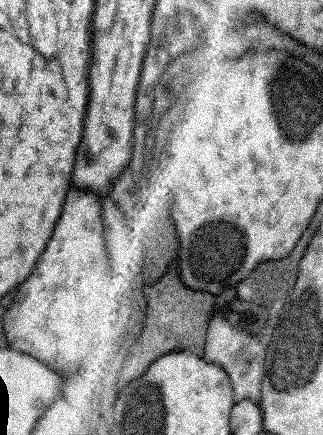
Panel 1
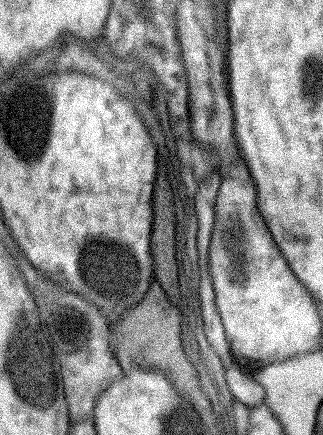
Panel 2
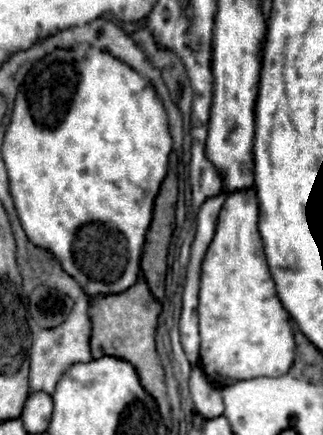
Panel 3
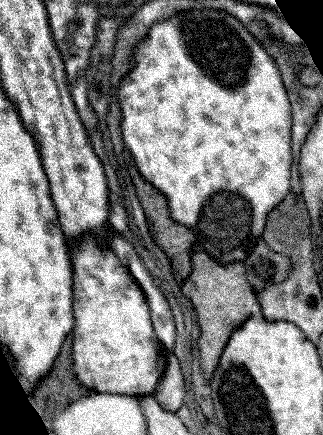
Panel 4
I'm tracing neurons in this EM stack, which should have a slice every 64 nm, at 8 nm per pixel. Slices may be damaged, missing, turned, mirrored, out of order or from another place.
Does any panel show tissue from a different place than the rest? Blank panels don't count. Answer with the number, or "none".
none

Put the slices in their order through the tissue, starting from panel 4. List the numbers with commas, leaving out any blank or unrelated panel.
4, 1, 3, 2

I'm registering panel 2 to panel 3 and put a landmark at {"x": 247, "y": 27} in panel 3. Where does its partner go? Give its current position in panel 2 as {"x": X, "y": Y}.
{"x": 205, "y": 13}

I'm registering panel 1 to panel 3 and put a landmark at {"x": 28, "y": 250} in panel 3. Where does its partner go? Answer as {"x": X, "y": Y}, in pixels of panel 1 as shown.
{"x": 286, "y": 270}

